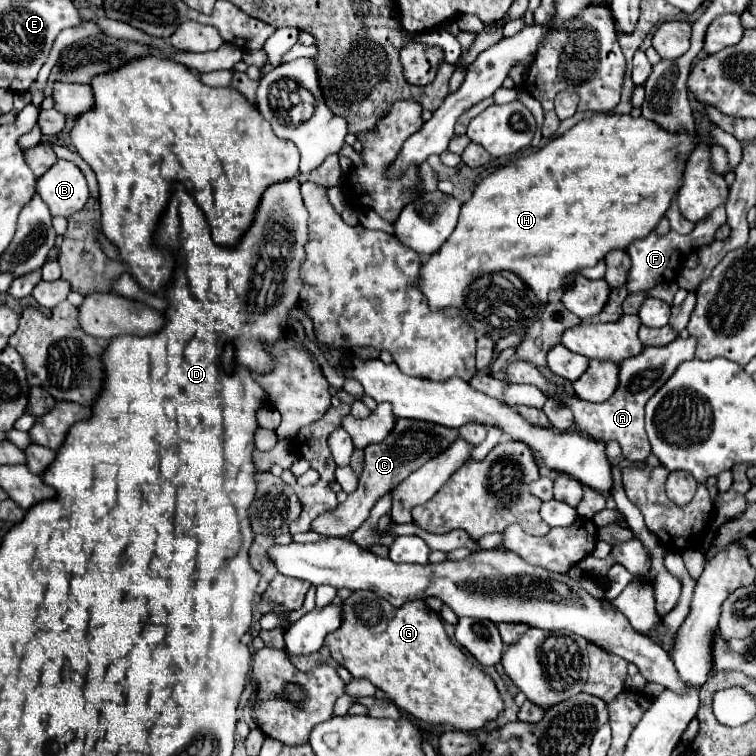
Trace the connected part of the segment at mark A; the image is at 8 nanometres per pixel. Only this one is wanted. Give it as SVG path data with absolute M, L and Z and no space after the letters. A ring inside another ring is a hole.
M690 335L686 339L678 337L664 347L646 347L642 355L636 355L634 359L626 359L626 363L622 363L622 367L620 367L618 391L606 403L586 403L584 399L566 395L562 387L552 385L546 377L542 377L542 373L534 365L530 365L526 361L510 363L508 371L506 371L506 381L494 379L492 375L486 375L486 373L478 373L470 381L470 385L474 389L490 395L490 397L496 397L496 399L502 399L502 393L504 393L508 383L528 383L528 385L536 385L542 391L550 391L572 409L574 419L576 419L576 427L580 433L584 433L592 439L618 441L624 459L628 459L632 463L640 463L640 461L646 461L646 457L650 455L650 445L648 445L646 431L644 431L644 405L674 375L674 371L678 369L680 363L694 359L694 349L696 349L696 337Z

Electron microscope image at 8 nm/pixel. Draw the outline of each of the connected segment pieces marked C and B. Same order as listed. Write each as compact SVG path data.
M398 419L394 431L380 443L370 443L364 449L364 469L360 475L358 489L348 495L344 503L338 503L338 507L318 515L310 527L310 531L320 533L324 537L338 537L338 535L350 535L354 529L358 529L370 515L370 509L376 505L376 501L390 493L402 479L406 479L410 473L418 471L422 463L444 451L454 439L458 437L456 429L438 427L432 423L412 421L412 419Z
M56 161L36 185L36 191L50 207L52 215L70 217L80 211L89 198L89 190L82 171L72 161Z

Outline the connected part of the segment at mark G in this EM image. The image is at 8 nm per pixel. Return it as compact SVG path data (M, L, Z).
M354 591L342 607L342 627L326 637L326 645L330 647L332 659L338 665L346 667L352 677L364 677L374 687L382 689L386 697L400 709L430 725L450 725L456 731L476 731L488 721L494 721L504 711L504 701L492 677L486 675L480 667L476 667L472 659L448 639L442 619L438 617L438 613L430 611L424 601L392 607L384 599L376 599L376 595L372 595L370 591Z

